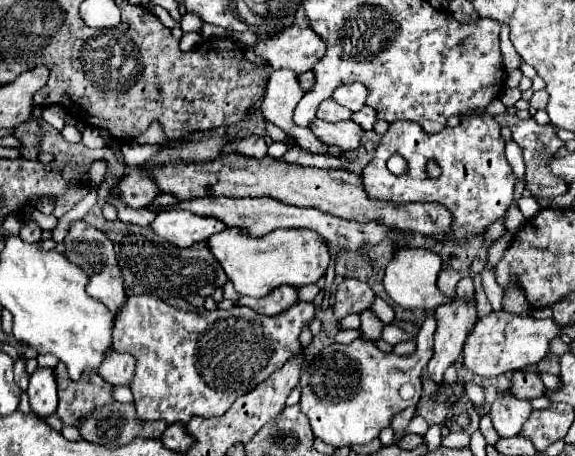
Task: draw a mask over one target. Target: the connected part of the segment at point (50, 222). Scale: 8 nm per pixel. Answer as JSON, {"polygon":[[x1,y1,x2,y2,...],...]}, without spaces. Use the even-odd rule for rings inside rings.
{"polygon":[[35,210,33,214,29,214,29,218,33,218,33,220,41,226,41,230,53,230,53,228,57,226,57,218,55,218,53,214,45,216,45,214,41,214,39,210]]}

